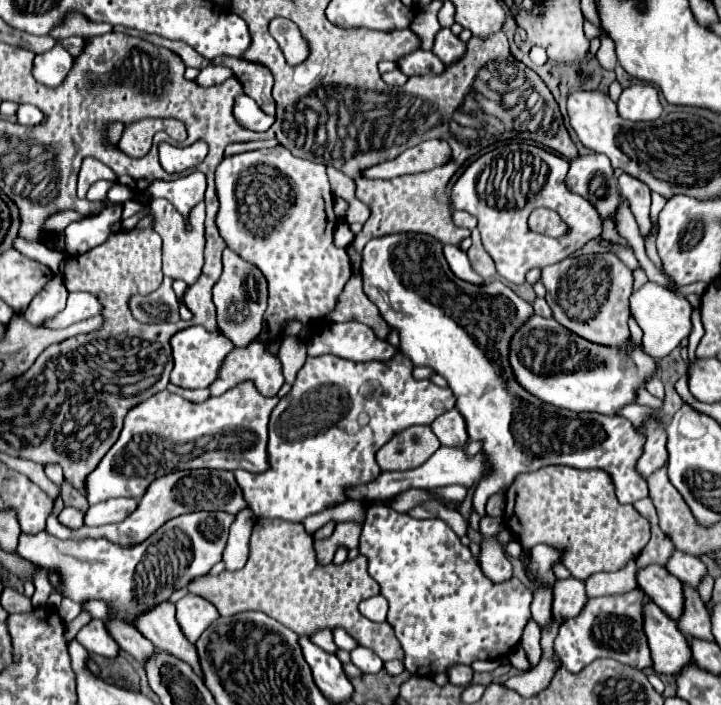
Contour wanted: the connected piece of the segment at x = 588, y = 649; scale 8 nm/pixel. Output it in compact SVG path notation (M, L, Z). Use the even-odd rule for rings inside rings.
M638 589L618 597L590 599L586 611L582 611L578 619L568 619L560 627L558 637L554 641L554 653L560 657L562 665L572 673L582 671L586 665L600 657L616 659L634 669L650 667L650 649L646 643L646 635L642 635L642 607L648 601L650 599L646 599Z

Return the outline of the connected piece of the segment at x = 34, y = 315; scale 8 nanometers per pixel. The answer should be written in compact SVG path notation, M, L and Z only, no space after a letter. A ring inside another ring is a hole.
M54 275L46 283L46 287L36 295L36 299L30 303L24 317L34 325L42 325L46 319L54 317L66 307L66 299L68 299L68 291L62 283L62 275Z

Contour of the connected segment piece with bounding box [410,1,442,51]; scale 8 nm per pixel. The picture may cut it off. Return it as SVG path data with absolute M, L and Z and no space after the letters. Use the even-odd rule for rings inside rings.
M432 1L428 7L420 9L412 19L410 23L410 29L412 33L418 37L420 35L420 47L424 51L430 51L432 49L432 43L434 43L434 35L438 33L440 29L440 23L438 23L437 14L442 7L440 1Z

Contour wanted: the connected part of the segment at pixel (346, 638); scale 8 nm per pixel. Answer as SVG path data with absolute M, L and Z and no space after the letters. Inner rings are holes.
M334 629L334 631L332 631L332 635L334 635L334 643L338 645L338 649L352 651L352 649L356 647L354 639L350 639L350 635L346 635L346 631L342 631L342 629Z

